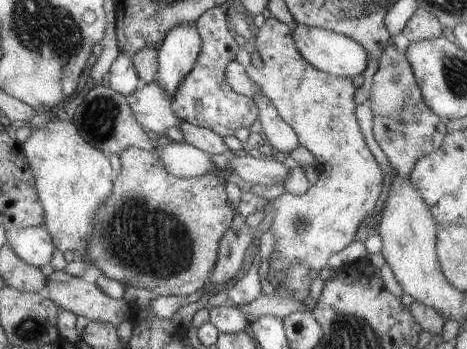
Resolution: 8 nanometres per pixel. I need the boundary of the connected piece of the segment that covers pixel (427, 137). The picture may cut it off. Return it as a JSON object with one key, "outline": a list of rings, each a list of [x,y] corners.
{"outline":[[[392,41],[379,57],[369,100],[374,115],[374,139],[386,154],[394,173],[408,178],[416,161],[440,149],[448,129],[445,121],[426,105],[405,52],[399,51]]]}

